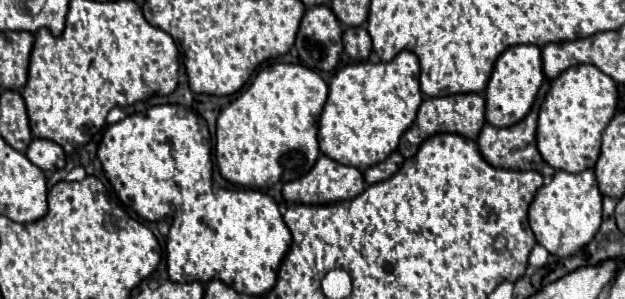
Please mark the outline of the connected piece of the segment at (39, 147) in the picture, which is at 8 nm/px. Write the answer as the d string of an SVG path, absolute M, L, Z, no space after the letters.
M34 138L26 150L26 156L40 170L54 172L54 170L62 170L66 164L64 150L52 140L44 140L44 138Z

